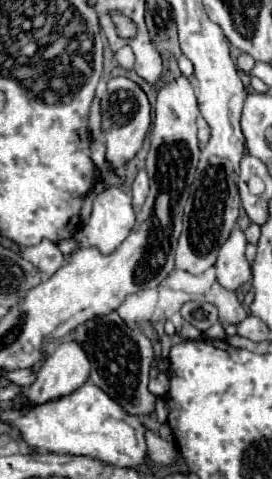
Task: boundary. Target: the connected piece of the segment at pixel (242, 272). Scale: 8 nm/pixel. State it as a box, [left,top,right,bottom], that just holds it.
[217,228,251,290]

